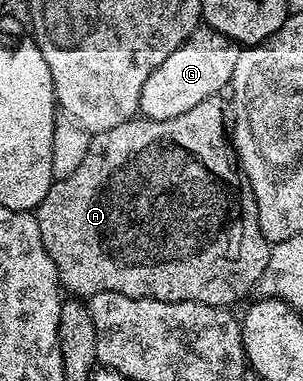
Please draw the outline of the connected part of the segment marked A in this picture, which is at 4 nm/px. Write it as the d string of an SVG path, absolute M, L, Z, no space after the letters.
M221 96L204 99L204 103L196 103L192 111L184 111L184 115L176 115L176 119L149 121L148 118L139 116L137 119L120 123L120 127L112 127L112 131L95 133L88 143L88 155L84 155L80 167L76 167L76 171L72 171L68 179L55 180L48 195L44 195L44 199L39 203L36 216L40 239L44 239L44 247L67 294L78 299L88 299L92 295L100 295L100 291L116 291L120 295L147 297L157 301L195 301L205 305L234 307L241 297L257 290L260 275L264 275L264 267L268 267L272 243L266 238L264 231L260 231L258 204L238 164L232 137L228 132L228 105L222 100Z

